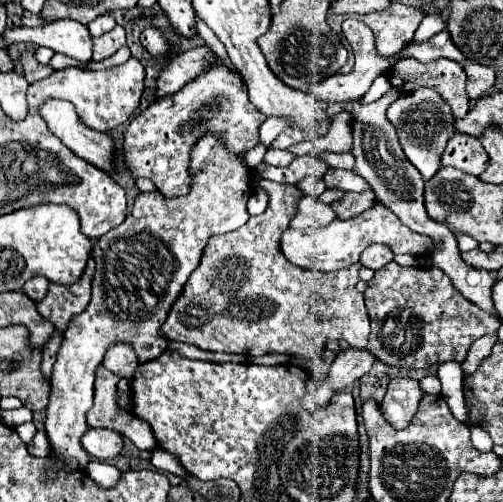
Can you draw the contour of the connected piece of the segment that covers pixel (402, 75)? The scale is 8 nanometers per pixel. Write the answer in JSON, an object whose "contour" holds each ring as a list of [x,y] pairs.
{"contour":[[[408,58],[392,68],[388,80],[400,92],[412,92],[418,86],[436,88],[452,106],[454,118],[464,118],[470,108],[466,94],[466,72],[454,60],[440,58],[432,64],[422,64],[416,58]]]}

